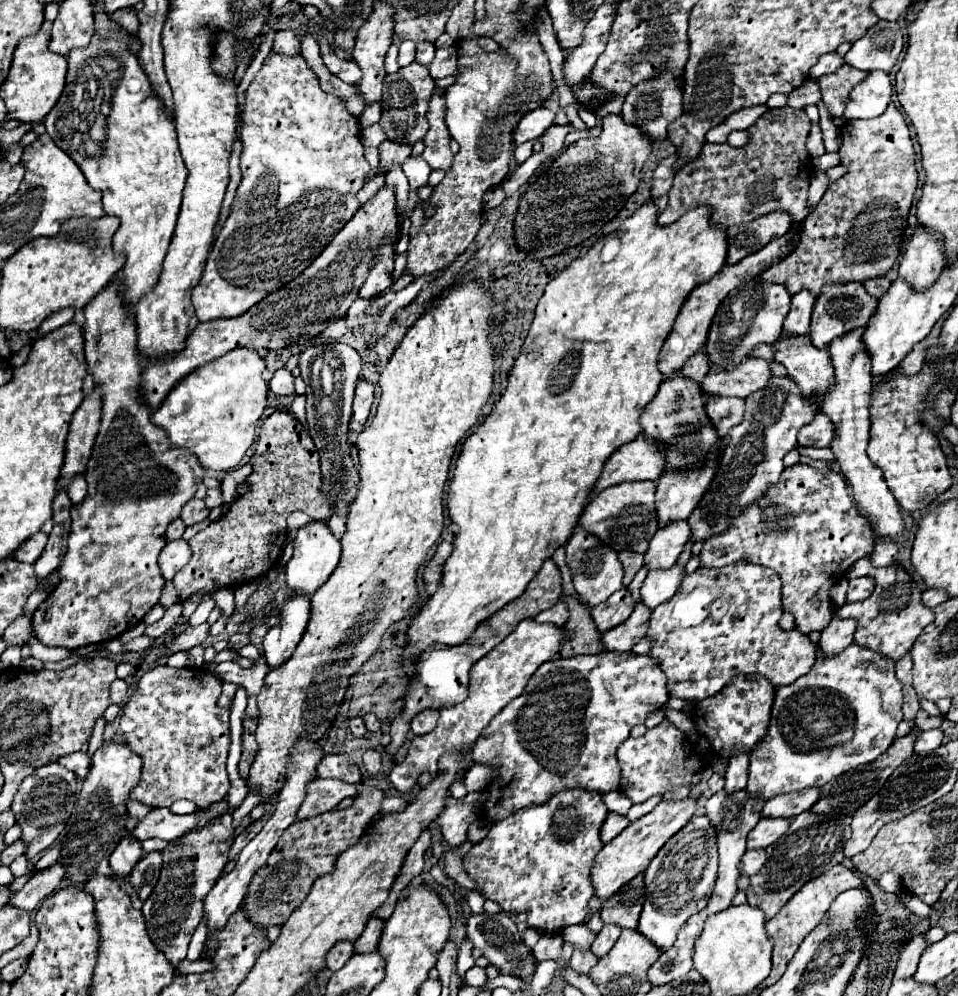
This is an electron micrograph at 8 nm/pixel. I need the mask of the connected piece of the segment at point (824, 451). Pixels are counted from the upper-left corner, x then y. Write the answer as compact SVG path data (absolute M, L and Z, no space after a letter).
M797 446L797 450L799 450L801 456L809 456L809 458L815 458L815 460L825 460L825 462L835 460L829 448L803 448L803 446Z

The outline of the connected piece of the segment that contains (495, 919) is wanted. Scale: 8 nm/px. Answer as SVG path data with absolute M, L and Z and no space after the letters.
M469 914L465 916L465 938L473 944L473 948L483 950L483 956L489 960L491 966L495 966L501 974L511 974L521 980L531 980L537 968L537 960L533 952L527 948L527 944L521 940L519 930L509 914Z

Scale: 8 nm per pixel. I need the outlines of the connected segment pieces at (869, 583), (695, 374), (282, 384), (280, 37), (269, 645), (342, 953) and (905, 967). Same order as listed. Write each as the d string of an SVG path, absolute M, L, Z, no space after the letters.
M861 576L861 578L853 578L849 580L849 590L847 590L847 602L859 602L863 598L869 598L871 592L875 588L873 578L869 576Z
M699 350L697 354L693 354L685 366L681 368L681 374L693 382L701 382L705 378L705 374L709 372L709 362L707 362L707 356L703 354L703 350Z
M281 366L281 368L273 374L273 378L271 378L271 382L269 382L269 388L271 388L275 394L281 394L281 396L295 394L293 374L291 374L285 366Z
M279 30L277 36L275 36L275 44L273 44L273 52L279 52L279 54L289 54L289 56L295 56L299 54L299 38L293 30Z
M289 598L281 608L281 624L269 628L263 640L263 656L271 668L279 668L291 658L307 626L309 610L309 598Z
M341 940L337 942L329 952L327 952L327 968L331 972L337 972L339 968L343 968L343 964L353 956L353 942L351 940Z
M923 934L921 936L915 936L907 946L905 946L905 950L903 950L903 954L901 954L901 958L899 958L899 964L897 964L897 968L895 968L895 980L907 980L907 978L911 978L913 974L915 974L915 966L917 966L917 962L919 962L919 956L921 956L921 952L927 948L927 942L925 942L925 938L923 938Z

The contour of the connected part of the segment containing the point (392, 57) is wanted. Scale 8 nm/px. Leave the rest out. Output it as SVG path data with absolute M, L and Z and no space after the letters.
M395 40L387 52L387 58L385 58L385 70L387 72L395 72L399 66L397 66L397 50L399 50L399 42Z

